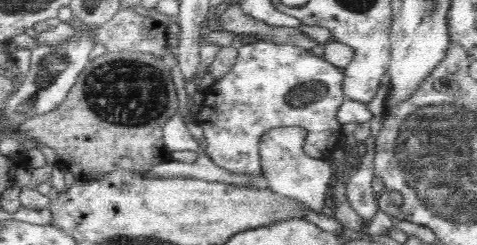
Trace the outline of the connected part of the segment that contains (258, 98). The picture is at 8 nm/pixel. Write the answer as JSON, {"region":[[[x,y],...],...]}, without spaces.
{"region":[[[268,40],[246,43],[238,49],[238,56],[231,70],[203,91],[205,100],[200,106],[199,117],[195,119],[208,142],[203,153],[228,172],[260,176],[259,142],[262,134],[271,128],[301,126],[307,132],[304,153],[312,158],[329,160],[342,139],[340,123],[336,119],[338,108],[345,98],[342,80],[343,68],[334,66],[323,57],[315,56],[309,49],[301,49],[293,44],[276,44]]]}

